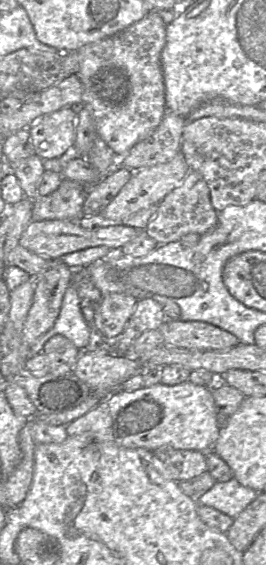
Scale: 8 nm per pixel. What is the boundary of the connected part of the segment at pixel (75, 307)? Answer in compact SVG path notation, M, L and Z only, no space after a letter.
M73 270L72 283L66 289L57 320L53 327L33 344L31 356L42 352L44 344L55 335L68 338L81 351L88 350L95 344L91 329L81 310L80 297L74 283L74 273Z

